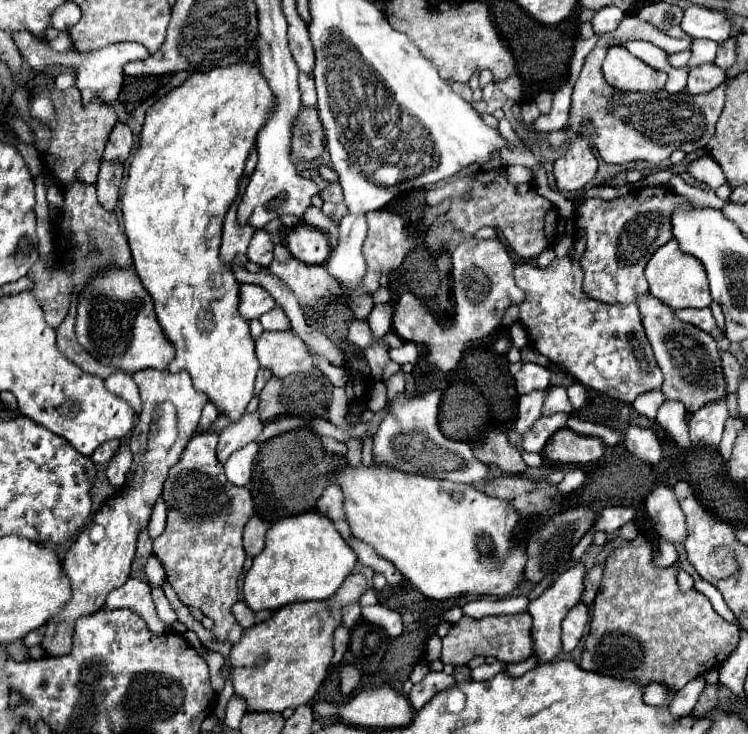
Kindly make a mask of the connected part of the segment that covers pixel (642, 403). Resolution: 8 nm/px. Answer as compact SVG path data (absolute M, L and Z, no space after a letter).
M652 390L652 392L640 394L640 396L632 402L632 406L634 406L634 410L636 410L638 414L646 416L648 420L654 420L654 418L656 418L656 412L658 412L658 408L660 408L660 404L662 404L664 400L666 400L666 398L664 398L664 394L662 394L660 390Z

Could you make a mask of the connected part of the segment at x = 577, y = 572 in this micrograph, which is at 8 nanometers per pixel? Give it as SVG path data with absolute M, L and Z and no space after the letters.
M582 562L574 564L572 568L568 568L566 572L562 572L558 576L558 580L536 600L530 602L528 606L528 614L532 616L534 624L532 624L532 638L534 638L534 654L540 658L540 662L550 662L554 660L560 650L562 650L562 620L566 618L568 610L580 602L582 594L584 594L584 578L586 578L586 566Z

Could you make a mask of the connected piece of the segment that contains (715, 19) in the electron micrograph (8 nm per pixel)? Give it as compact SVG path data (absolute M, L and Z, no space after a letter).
M688 4L680 24L692 38L708 38L714 42L724 42L730 36L732 22L726 12L716 12Z

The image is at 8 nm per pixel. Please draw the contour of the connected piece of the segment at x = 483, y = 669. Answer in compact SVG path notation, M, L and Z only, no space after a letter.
M502 662L482 664L482 666L472 670L472 680L490 680L490 678L494 678L496 674L500 674L504 670L506 670L506 664L502 664Z

